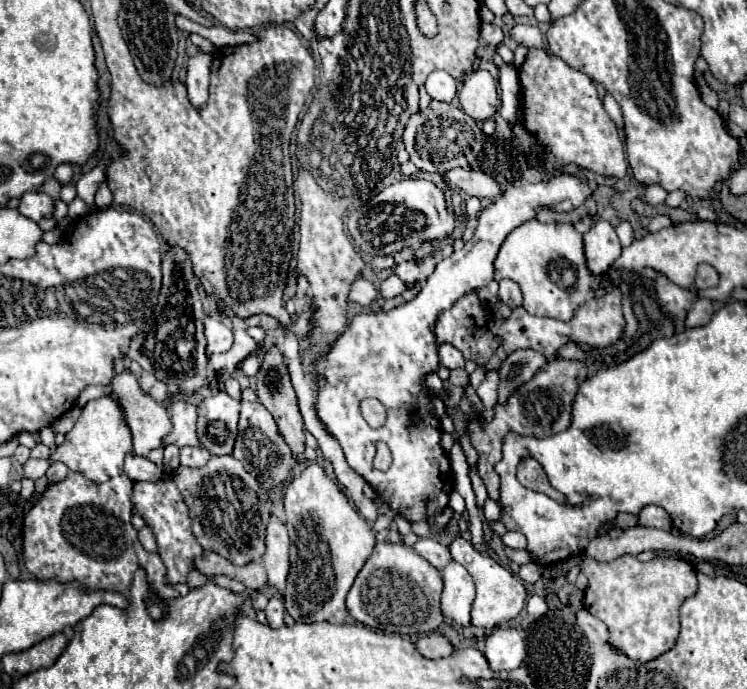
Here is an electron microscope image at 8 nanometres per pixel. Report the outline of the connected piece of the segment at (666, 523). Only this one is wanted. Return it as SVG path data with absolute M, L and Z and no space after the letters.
M646 505L638 513L638 523L644 525L644 527L656 527L656 529L664 529L664 531L672 529L670 515L662 507L658 507L658 505Z

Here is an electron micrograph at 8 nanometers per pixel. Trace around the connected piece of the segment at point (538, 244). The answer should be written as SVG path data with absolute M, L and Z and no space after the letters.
M536 219L516 227L502 243L494 261L494 281L502 279L512 279L520 285L528 313L562 321L568 321L580 303L604 295L612 287L598 289L600 277L590 275L586 269L582 235L570 223L540 223Z

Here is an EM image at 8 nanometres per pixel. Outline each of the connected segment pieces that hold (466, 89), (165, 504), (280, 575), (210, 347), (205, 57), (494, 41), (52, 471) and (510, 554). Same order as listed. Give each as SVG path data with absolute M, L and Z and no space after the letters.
M474 71L462 83L458 101L462 109L476 121L486 121L494 117L498 105L496 81L488 71Z
M172 477L154 481L154 483L134 483L134 503L136 513L144 517L144 521L154 529L156 541L160 545L160 557L168 567L168 583L186 583L186 573L192 569L194 557L202 555L204 549L196 543L190 531L188 507L180 499L180 491Z
M272 517L270 525L268 525L266 555L264 555L262 563L266 567L270 585L276 587L276 591L280 595L284 595L286 577L288 577L288 571L290 571L288 547L290 547L290 539L288 539L288 531L286 531L284 523L280 523L276 517Z
M206 315L204 319L204 335L206 335L206 353L224 353L232 347L232 331L230 327L216 317Z
M198 53L190 59L188 63L188 79L186 79L186 89L188 89L188 99L196 109L202 109L208 101L208 85L210 85L210 65L212 65L212 55L210 53Z
M490 23L490 25L482 25L482 37L484 37L484 41L486 41L488 45L492 45L492 47L498 47L498 45L502 43L502 37L504 37L504 33L502 33L502 29L500 29L498 25Z
M54 463L54 465L50 465L50 469L46 471L46 477L48 477L50 483L62 481L66 475L68 475L68 467L66 467L64 463Z
M504 547L504 553L510 561L514 561L516 565L524 565L532 561L532 555L526 549L512 549L512 547Z

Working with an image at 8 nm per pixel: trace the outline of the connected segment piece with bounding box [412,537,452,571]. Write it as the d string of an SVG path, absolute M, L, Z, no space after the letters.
M434 537L418 539L418 541L412 545L412 549L414 549L420 557L424 557L432 567L436 567L438 571L442 571L442 569L448 565L448 561L452 559L450 549L448 549L446 545L442 545L442 543L438 543Z

